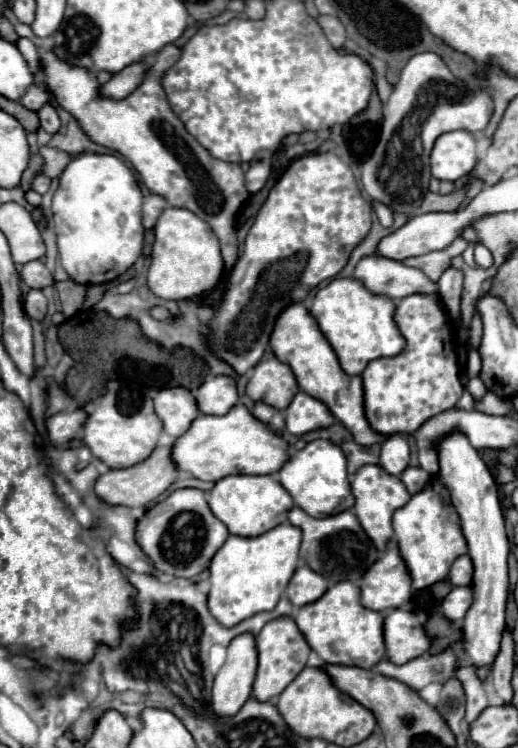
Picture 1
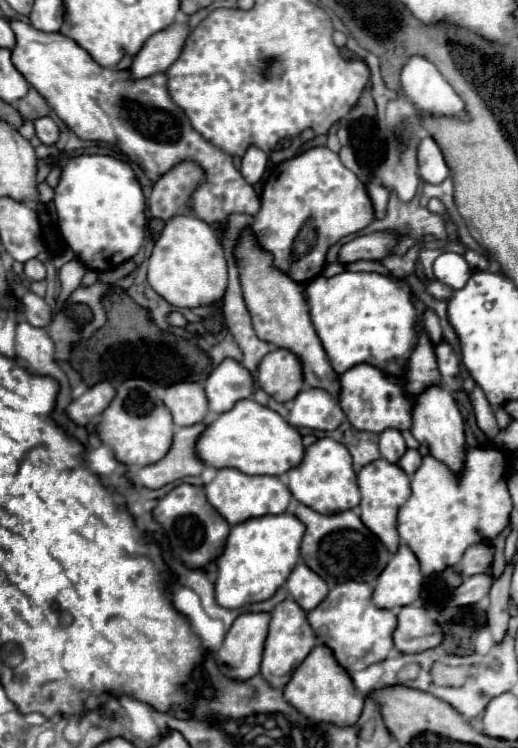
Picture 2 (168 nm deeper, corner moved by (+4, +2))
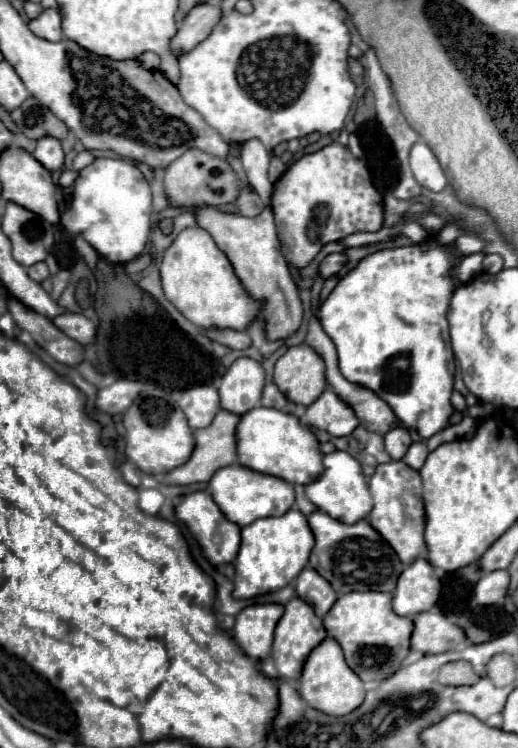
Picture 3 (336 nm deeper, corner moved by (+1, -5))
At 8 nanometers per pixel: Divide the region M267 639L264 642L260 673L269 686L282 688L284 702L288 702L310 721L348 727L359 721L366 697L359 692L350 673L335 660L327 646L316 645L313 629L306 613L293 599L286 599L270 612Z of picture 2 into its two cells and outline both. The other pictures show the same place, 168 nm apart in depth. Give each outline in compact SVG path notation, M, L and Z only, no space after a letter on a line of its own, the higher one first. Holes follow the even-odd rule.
M286 599L275 606L270 612L270 622L267 639L264 642L260 673L269 686L284 688L291 680L293 672L305 660L309 652L315 648L316 639L313 629L309 625L306 613L293 599Z
M315 645L282 689L284 702L288 702L310 721L343 728L356 724L363 713L366 697L363 690L359 692L355 687L359 686L353 682L350 673L338 664L330 648Z

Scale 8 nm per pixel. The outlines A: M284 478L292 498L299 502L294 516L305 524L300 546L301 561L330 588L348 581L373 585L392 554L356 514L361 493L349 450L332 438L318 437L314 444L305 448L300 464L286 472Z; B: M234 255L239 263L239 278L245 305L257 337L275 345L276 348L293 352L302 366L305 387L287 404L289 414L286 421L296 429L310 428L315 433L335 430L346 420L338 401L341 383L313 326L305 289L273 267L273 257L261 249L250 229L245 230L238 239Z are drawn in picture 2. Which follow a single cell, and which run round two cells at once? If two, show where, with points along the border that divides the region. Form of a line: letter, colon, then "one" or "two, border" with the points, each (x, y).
A: two, border (299, 503), (308, 505), (312, 509), (326, 514), (351, 508), (354, 510)
B: two, border (305, 386), (324, 389), (337, 400)

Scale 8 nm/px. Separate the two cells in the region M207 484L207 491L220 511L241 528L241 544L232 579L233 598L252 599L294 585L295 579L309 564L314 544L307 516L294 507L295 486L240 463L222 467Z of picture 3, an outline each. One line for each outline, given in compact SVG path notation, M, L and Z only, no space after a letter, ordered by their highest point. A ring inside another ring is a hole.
M240 463L222 467L212 475L207 484L207 491L220 511L240 528L250 525L256 519L280 517L295 506L295 486L292 483L274 475L253 471Z
M295 507L280 517L256 519L241 528L241 544L234 562L236 572L232 579L233 598L252 599L294 585L295 579L309 564L313 544L313 533L307 516Z

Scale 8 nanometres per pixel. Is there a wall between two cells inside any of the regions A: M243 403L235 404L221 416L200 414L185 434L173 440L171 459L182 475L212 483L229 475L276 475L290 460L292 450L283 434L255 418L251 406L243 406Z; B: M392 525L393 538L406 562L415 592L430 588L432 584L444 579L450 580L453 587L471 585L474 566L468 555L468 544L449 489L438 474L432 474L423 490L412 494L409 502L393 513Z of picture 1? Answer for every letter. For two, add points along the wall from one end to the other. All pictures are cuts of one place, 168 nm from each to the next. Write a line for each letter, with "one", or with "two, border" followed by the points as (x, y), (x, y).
A: one
B: two, border (467, 554), (463, 553), (450, 566), (448, 578)

